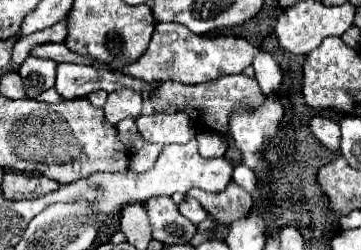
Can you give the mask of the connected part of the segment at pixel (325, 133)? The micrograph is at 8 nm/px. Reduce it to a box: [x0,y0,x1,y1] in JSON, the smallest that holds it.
[311,117,341,151]

